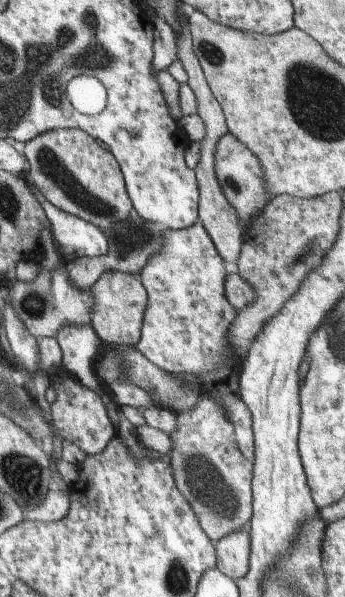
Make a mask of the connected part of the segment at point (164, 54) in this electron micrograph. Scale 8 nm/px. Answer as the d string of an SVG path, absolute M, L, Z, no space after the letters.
M159 16L152 18L152 43L153 60L151 72L157 75L161 69L166 69L176 60L176 46L174 32L171 27Z

